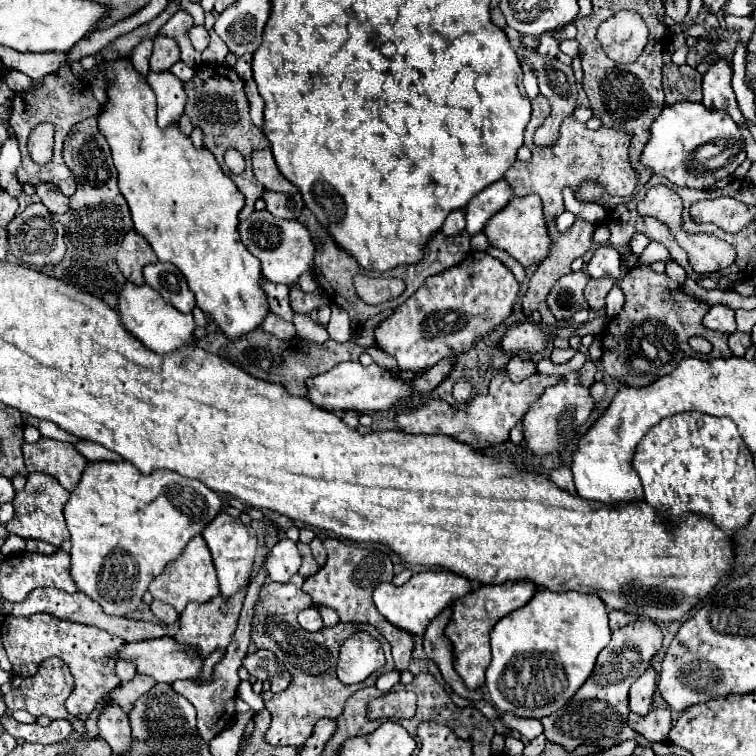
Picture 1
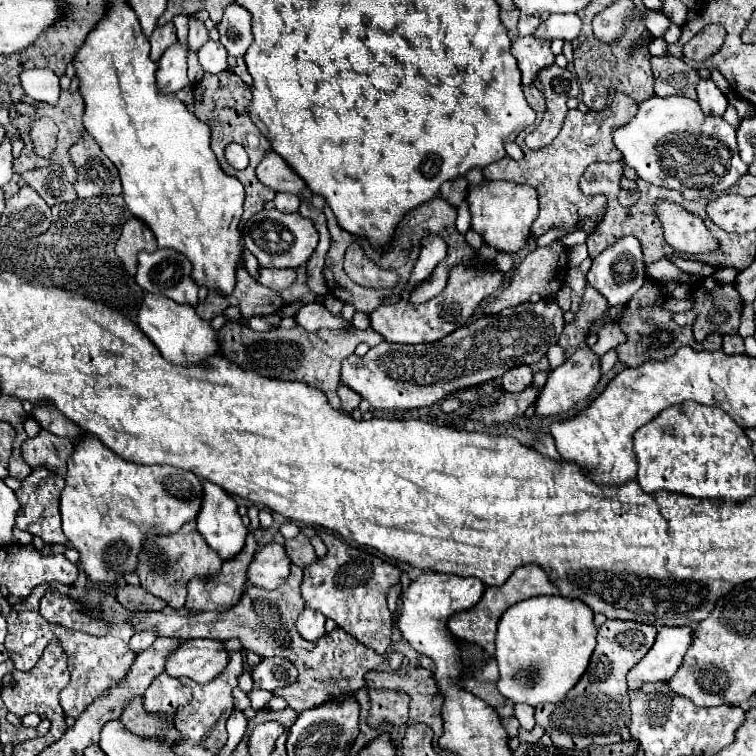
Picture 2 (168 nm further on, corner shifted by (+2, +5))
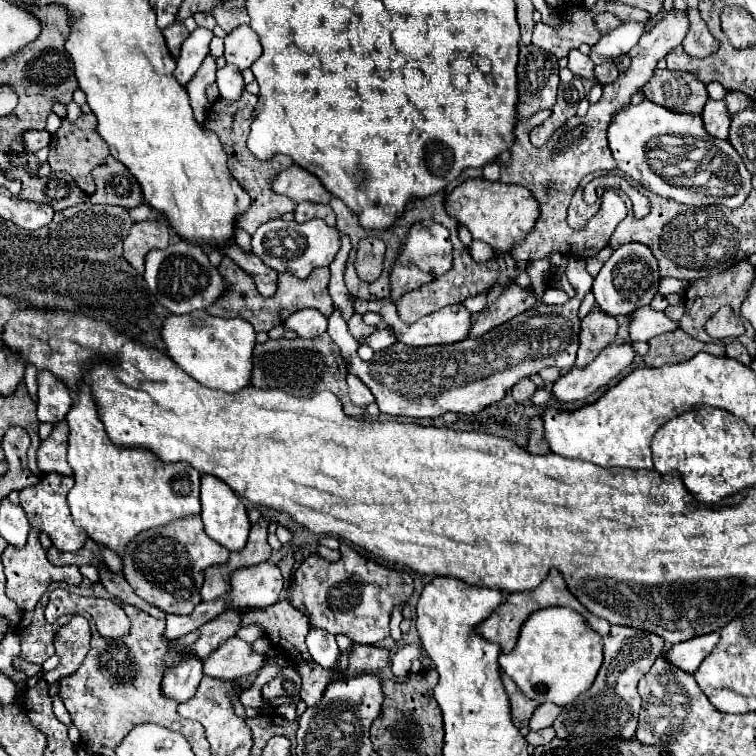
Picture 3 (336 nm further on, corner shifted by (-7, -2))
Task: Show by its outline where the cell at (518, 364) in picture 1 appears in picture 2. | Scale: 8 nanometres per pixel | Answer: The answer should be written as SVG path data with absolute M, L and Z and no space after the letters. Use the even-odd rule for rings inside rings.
M516 366L502 376L502 388L506 392L522 392L532 382L532 368L530 366Z

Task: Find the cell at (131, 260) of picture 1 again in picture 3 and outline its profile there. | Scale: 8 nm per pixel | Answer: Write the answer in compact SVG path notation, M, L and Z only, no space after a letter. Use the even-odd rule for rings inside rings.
M163 219L133 223L129 235L123 241L123 257L129 265L143 273L145 255L151 249L167 249L171 243L171 229Z

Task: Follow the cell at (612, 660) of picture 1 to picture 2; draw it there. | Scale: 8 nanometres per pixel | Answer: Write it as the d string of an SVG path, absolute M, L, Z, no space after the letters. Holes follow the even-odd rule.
M606 620L598 628L598 644L590 658L590 666L578 684L558 704L540 704L536 708L536 722L550 734L560 748L586 748L590 744L614 744L630 740L630 698L626 674L638 664L656 638L656 626L624 620Z

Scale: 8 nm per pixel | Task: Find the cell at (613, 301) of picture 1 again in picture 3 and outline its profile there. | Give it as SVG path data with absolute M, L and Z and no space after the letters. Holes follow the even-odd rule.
M627 243L617 251L613 251L609 261L601 267L599 275L593 281L591 293L595 295L597 307L601 311L619 317L633 313L637 307L649 305L651 299L657 295L657 287L659 287L659 269L651 249L645 247L643 243Z

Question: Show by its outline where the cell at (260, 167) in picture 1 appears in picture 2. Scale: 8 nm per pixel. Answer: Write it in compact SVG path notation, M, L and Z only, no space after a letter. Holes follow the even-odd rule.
M268 152L262 158L262 162L256 166L256 178L274 192L292 192L298 194L300 200L312 200L312 192L308 190L306 182L276 152Z

